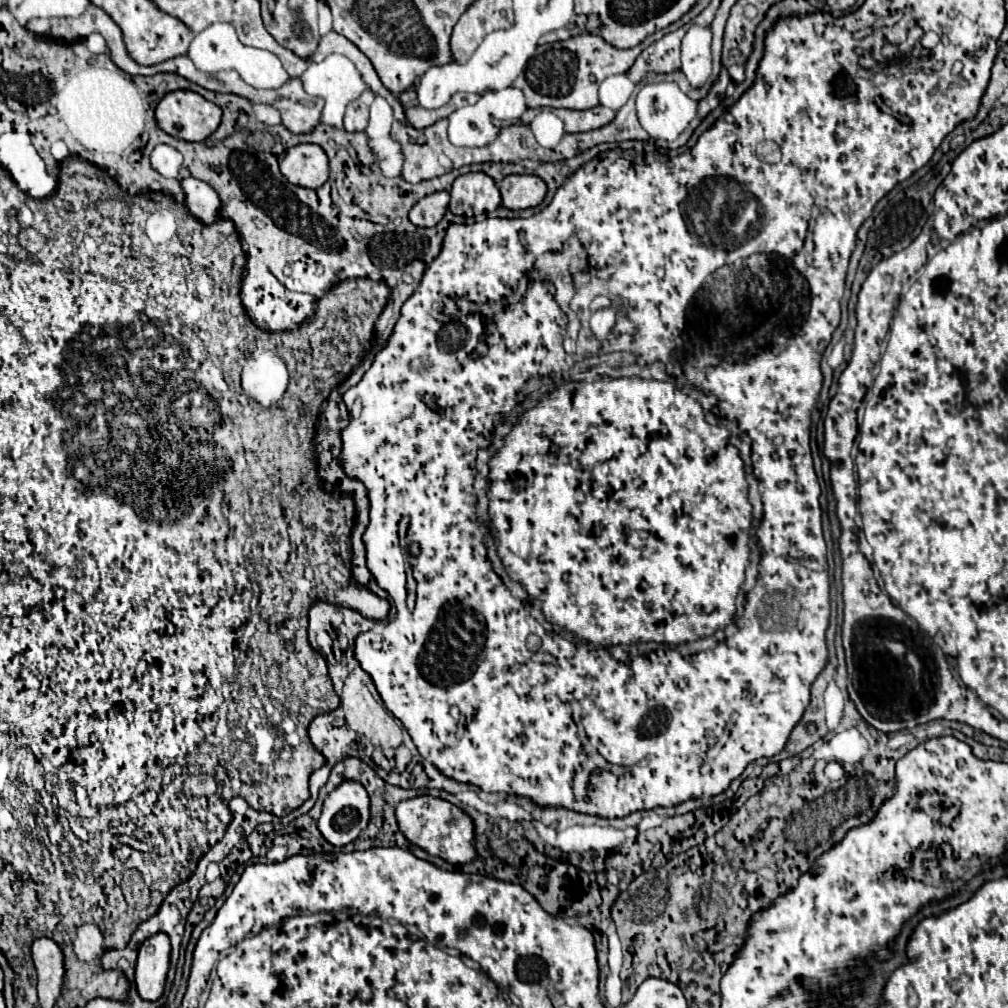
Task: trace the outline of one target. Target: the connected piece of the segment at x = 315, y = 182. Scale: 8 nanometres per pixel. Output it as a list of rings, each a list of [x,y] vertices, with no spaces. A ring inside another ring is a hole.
[[[298,144],[278,156],[280,172],[302,188],[320,188],[328,180],[328,156],[318,144]]]

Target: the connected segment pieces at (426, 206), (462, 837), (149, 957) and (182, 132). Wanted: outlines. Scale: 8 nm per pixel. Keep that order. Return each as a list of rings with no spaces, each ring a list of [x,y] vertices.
[[[434,192],[424,196],[420,202],[414,204],[410,210],[410,222],[416,226],[436,226],[448,210],[450,194],[448,192]]]
[[[416,796],[402,800],[396,806],[396,818],[402,834],[422,850],[426,850],[432,856],[440,856],[450,864],[466,864],[472,862],[476,854],[476,832],[472,818],[458,806],[436,798],[436,796]]]
[[[158,932],[144,940],[138,950],[136,988],[144,1000],[158,1000],[164,992],[164,982],[170,964],[170,938]]]
[[[192,90],[168,92],[154,110],[156,124],[170,136],[202,142],[222,120],[222,110]]]

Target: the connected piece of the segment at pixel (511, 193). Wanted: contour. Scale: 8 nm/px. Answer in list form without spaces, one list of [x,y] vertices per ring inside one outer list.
[[[512,174],[500,182],[502,202],[510,210],[534,208],[546,196],[546,184],[540,176],[534,174]]]

